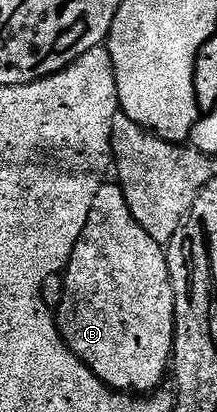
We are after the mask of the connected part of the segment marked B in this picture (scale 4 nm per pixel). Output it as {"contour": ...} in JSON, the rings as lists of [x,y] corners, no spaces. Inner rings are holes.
{"contour":[[[106,183],[99,195],[95,195],[87,227],[83,227],[83,235],[79,235],[79,243],[75,243],[75,251],[63,274],[65,290],[55,316],[57,330],[69,350],[110,389],[132,391],[137,395],[152,394],[160,386],[157,384],[167,377],[173,355],[173,284],[166,250],[151,239],[135,215],[131,215],[120,184]]]}

